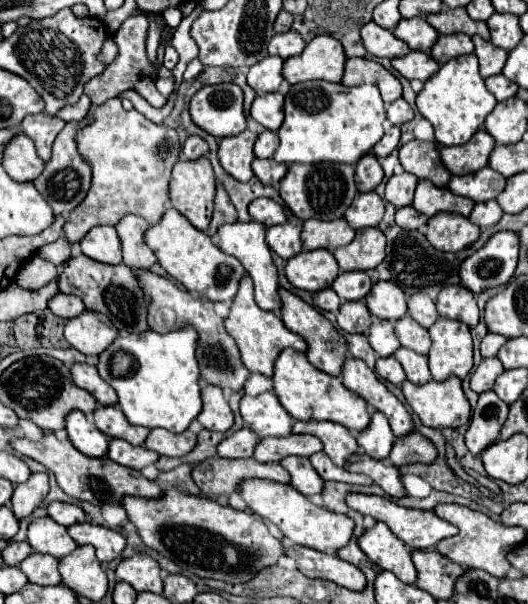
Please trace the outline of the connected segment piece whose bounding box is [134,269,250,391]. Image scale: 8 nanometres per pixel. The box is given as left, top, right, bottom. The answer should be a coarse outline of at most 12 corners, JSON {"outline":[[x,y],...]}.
{"outline":[[134,269],[148,327],[192,325],[202,383],[240,391],[250,371],[214,303]]}

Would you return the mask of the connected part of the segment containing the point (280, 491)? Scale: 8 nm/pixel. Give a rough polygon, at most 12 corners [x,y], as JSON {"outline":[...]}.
{"outline":[[238,485],[248,509],[296,545],[344,547],[354,521],[292,485]]}

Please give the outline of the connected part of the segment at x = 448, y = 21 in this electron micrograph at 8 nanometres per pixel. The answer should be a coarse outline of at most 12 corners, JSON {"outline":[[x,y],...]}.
{"outline":[[464,7],[442,9],[426,21],[442,35],[466,33],[490,39],[486,23],[472,21]]}

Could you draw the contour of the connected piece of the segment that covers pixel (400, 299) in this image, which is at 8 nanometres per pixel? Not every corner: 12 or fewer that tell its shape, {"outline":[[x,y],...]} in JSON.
{"outline":[[378,281],[366,295],[372,315],[396,321],[408,313],[404,291]]}

